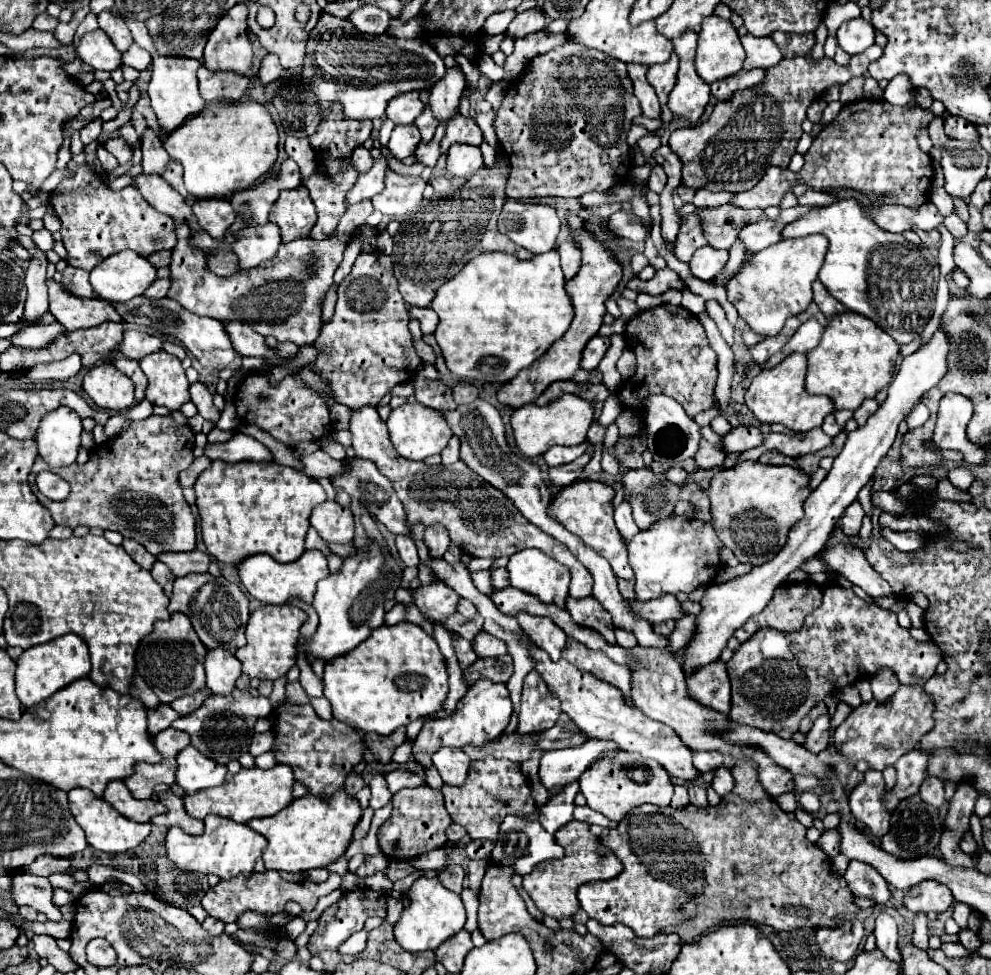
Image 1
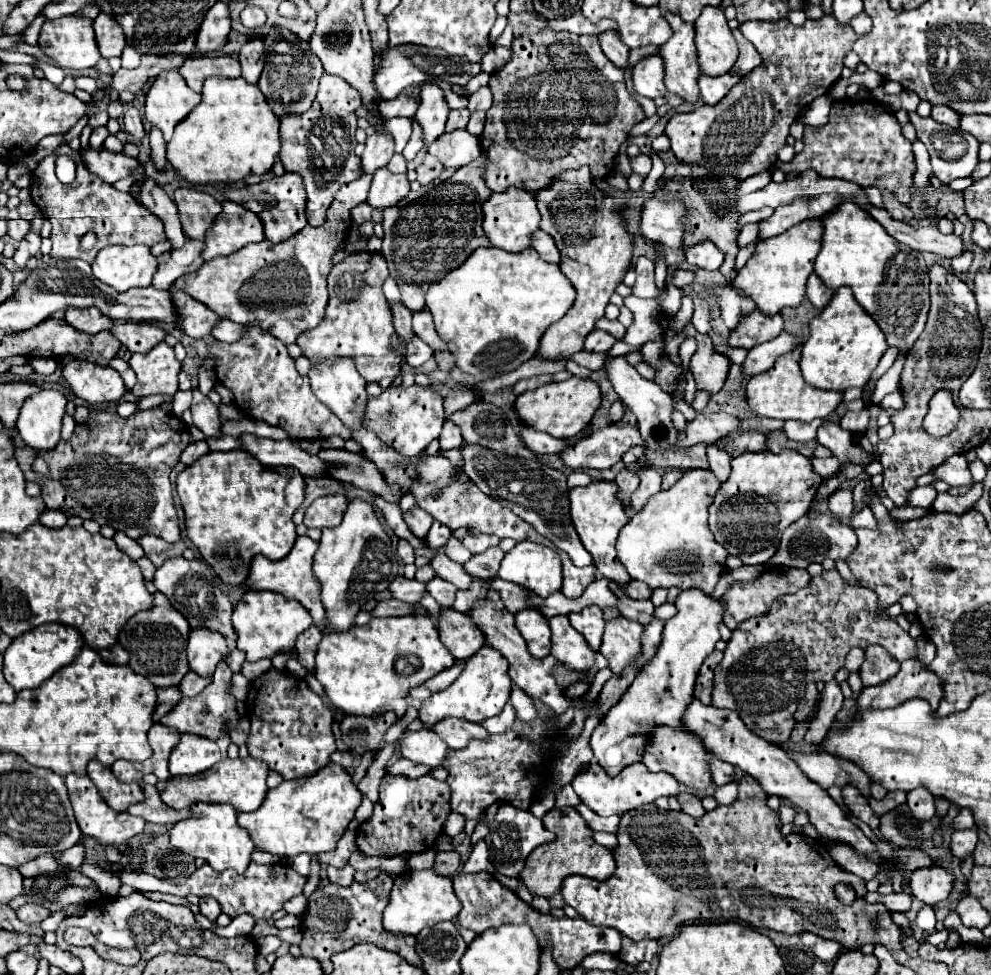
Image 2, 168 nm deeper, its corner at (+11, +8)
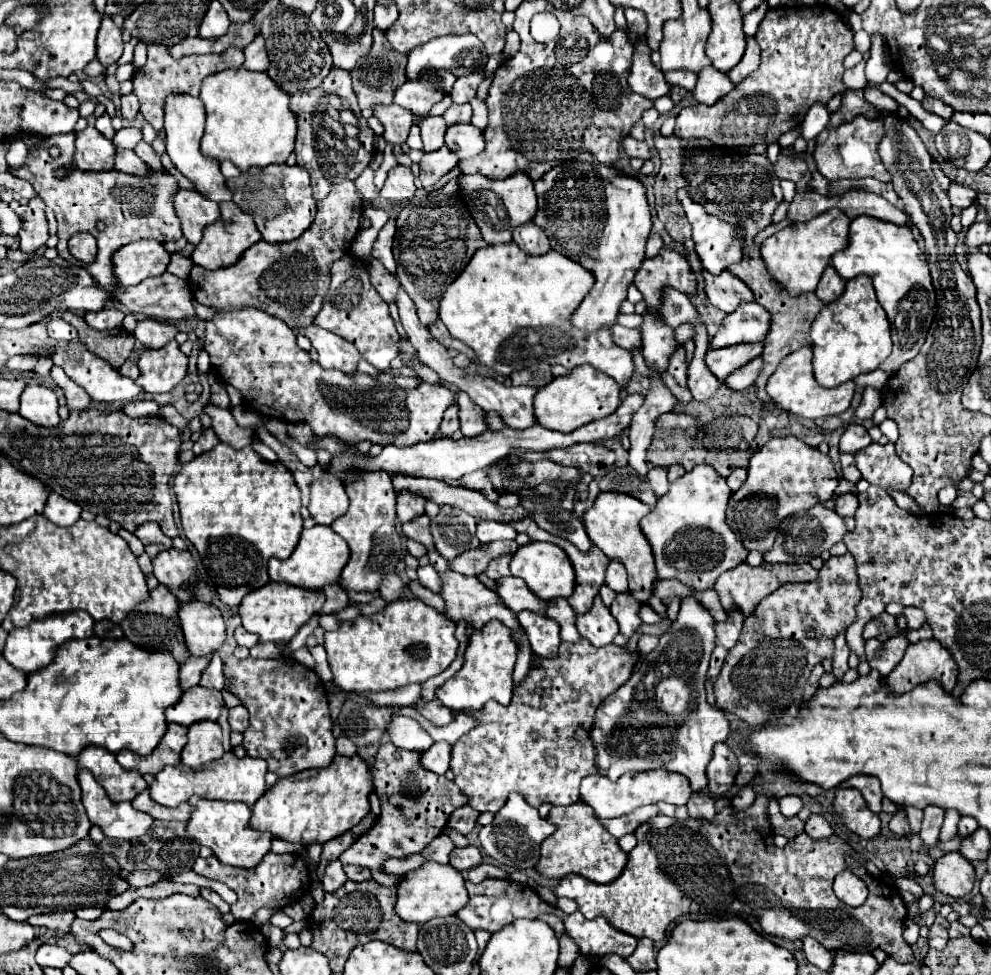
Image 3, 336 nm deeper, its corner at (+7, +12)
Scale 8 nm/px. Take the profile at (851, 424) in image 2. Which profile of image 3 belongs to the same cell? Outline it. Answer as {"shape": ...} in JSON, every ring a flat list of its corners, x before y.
{"shape":[[849,425,841,437,841,453,857,453,859,449,865,449,871,445,871,437,863,425]]}

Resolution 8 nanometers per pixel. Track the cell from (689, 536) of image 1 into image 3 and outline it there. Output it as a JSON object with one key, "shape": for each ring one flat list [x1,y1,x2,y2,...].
{"shape":[[705,463,671,483,655,509,641,521,641,529,655,553,659,579,677,579,697,591,705,591,713,587,721,573,747,559,749,551,735,537,725,515,731,493,725,477]]}

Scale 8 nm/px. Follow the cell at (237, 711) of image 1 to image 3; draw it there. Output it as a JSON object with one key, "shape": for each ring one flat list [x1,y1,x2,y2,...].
{"shape":[[195,685,187,689,177,705,171,705,165,715,167,721,175,721,179,725,191,725,201,719,217,721,223,709,223,697,217,689,205,689,201,685]]}

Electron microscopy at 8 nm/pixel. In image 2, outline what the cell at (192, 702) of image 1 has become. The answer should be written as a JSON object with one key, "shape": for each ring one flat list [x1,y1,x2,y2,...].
{"shape":[[189,671,183,681,179,683,179,691,183,697,193,697,193,695,199,695,207,685,211,683,211,679,205,679,205,677,199,677,197,673]]}

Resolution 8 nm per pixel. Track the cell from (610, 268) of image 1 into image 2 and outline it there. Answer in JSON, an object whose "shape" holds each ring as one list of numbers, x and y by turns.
{"shape":[[587,167,559,175,557,181,551,187,541,189,535,199,541,213,541,229,555,239,561,251,559,267,577,291,573,307,565,313,563,319,547,329,535,357,543,361,567,361,571,359,571,355,583,349,585,335,593,331,595,321,605,315,609,297,629,269,633,245,631,235,627,233,619,217,621,207,629,199,605,197,599,189,595,189]]}

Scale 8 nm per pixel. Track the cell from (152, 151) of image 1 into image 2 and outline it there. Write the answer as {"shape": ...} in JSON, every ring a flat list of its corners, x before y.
{"shape":[[131,107,131,109,127,109,127,111,123,113,123,129,125,129,135,141,141,141,141,139,145,137,145,129,143,129,143,125,141,125,141,115,139,115,139,111,137,111,135,107]]}

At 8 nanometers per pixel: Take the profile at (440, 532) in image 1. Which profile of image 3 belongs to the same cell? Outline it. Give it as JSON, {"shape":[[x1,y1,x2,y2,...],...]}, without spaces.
{"shape":[[399,493,399,521,409,521,417,515,425,513,425,499,415,493]]}

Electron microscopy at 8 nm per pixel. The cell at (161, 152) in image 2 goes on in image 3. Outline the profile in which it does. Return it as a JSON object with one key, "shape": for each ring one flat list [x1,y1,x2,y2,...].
{"shape":[[151,45,147,63,135,71,133,75,133,93,141,101,139,113,159,131,163,127,163,105,169,95,197,95,201,81,207,75,225,71,225,69,239,69,243,65,243,51,237,47,229,47,223,53,209,53,209,55,189,55,183,59,173,59,169,47]]}

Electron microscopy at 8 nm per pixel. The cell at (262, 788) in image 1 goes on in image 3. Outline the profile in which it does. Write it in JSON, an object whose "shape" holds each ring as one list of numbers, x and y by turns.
{"shape":[[233,751,225,753,219,761,211,761,203,769,187,769,183,765,167,767,155,775,155,781,149,785,149,795,155,803,165,807,177,807,179,803,187,801,191,795,199,795,203,799,221,799,221,801,243,801,253,805,265,793,265,773,267,763,263,759,253,757,235,757]]}

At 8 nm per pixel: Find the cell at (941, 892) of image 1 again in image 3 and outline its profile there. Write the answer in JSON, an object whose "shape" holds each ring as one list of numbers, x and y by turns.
{"shape":[[947,853,933,867,935,887,951,897,965,897,975,885,975,869,961,853]]}

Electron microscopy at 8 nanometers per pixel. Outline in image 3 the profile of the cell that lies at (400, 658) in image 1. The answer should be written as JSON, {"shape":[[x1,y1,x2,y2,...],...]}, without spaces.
{"shape":[[401,597,399,601,391,601,371,617,359,615,353,621,343,621,337,631,325,633,325,643,323,643,327,651,329,667,333,671,333,681,345,691,355,691,355,693,387,691,411,683,425,683,429,677,445,671,457,657,459,641,455,637,455,627,457,623,447,619,437,609,431,609,419,599,407,599,407,597]]}

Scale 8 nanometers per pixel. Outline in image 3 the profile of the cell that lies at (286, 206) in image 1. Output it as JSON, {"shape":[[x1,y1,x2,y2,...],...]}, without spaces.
{"shape":[[267,165,263,169,251,169,241,173,237,179,229,179,227,187,233,193,233,201,253,217,261,239,267,243,285,243,297,239,307,227,311,227,317,213,309,173,299,165]]}

